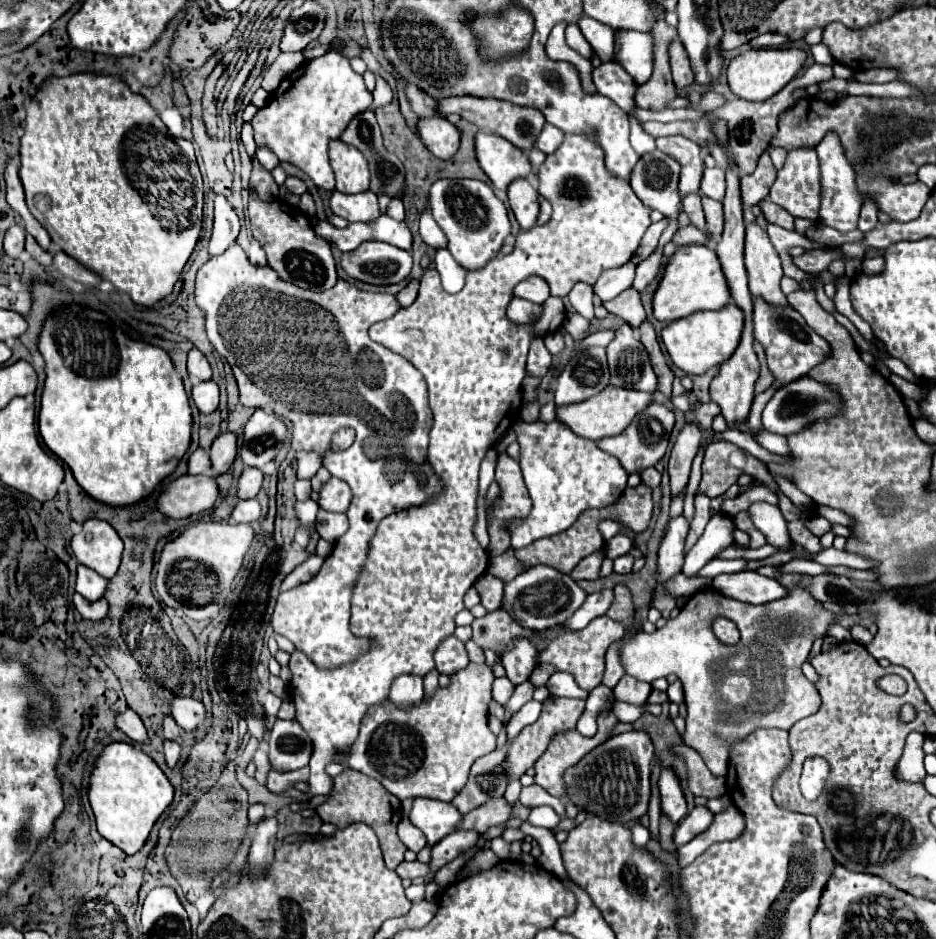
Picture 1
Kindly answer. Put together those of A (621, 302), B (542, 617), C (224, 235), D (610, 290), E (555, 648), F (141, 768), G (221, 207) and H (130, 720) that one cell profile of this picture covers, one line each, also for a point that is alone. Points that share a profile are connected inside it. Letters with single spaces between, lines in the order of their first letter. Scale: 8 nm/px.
A
B
C G
D
E
F
H

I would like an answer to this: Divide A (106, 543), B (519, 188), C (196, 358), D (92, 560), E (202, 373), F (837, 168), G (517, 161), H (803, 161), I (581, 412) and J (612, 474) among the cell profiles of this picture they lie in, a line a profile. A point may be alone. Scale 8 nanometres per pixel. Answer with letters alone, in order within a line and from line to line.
A D
B
C E
F
G
H
I
J

